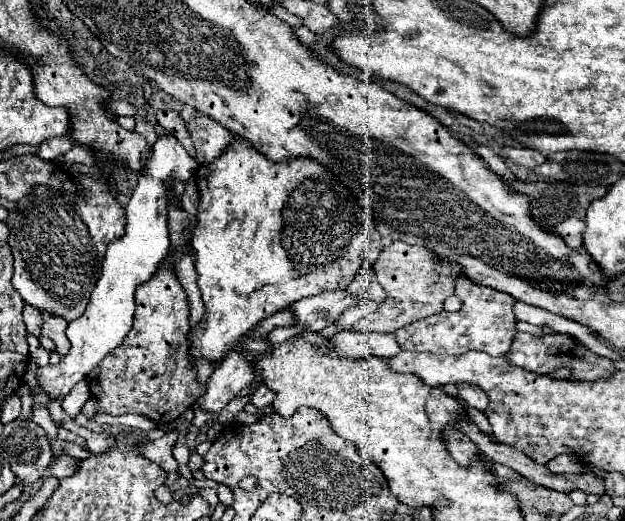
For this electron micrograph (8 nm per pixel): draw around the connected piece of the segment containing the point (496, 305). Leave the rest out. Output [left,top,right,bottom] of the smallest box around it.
[395,274,517,356]

